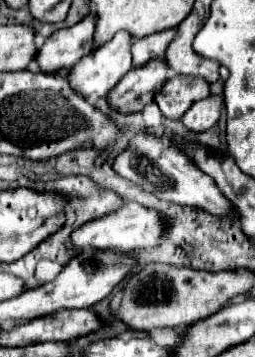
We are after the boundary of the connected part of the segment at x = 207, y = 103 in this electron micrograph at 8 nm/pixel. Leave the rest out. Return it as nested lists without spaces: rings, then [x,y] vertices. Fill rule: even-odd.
[[[209,96],[205,100],[195,102],[185,116],[181,118],[183,126],[191,132],[203,132],[209,130],[211,126],[217,124],[219,116],[221,116],[221,106],[223,106],[223,98],[221,96]]]

